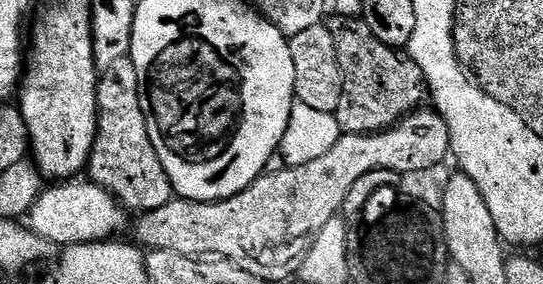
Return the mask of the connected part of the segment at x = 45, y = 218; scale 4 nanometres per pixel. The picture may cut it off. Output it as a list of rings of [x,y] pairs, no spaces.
[[[66,180],[63,181],[61,184],[54,184],[54,186],[49,190],[49,188],[43,189],[42,194],[36,200],[36,204],[32,209],[30,209],[28,215],[28,228],[34,234],[37,234],[39,238],[42,239],[43,243],[50,244],[50,242],[55,242],[58,245],[58,248],[65,248],[67,246],[79,246],[80,244],[84,244],[85,242],[104,242],[110,239],[113,239],[115,236],[121,235],[118,234],[121,232],[122,229],[126,226],[126,217],[128,217],[127,211],[124,209],[122,203],[117,202],[110,193],[107,192],[104,188],[100,188],[95,184],[95,182],[89,180],[83,180],[83,182],[78,182],[82,180]]]

